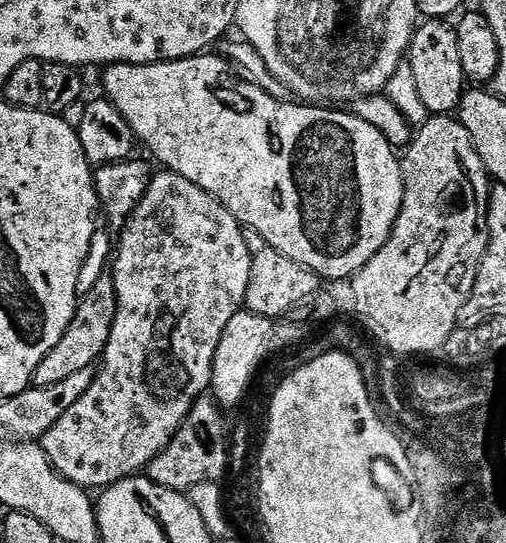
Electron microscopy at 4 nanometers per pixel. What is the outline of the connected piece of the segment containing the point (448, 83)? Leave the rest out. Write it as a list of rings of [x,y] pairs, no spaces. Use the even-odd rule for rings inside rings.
[[[443,19],[424,20],[409,38],[409,62],[413,69],[414,81],[417,82],[418,94],[429,113],[454,114],[465,92],[465,78],[461,71],[461,50],[457,48],[454,28]]]

